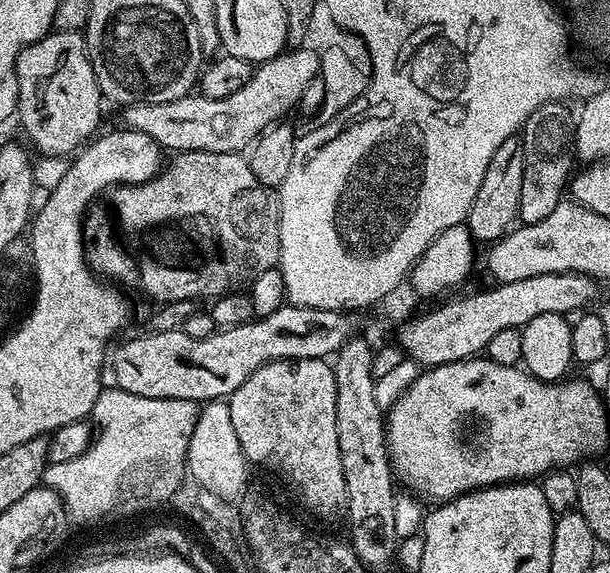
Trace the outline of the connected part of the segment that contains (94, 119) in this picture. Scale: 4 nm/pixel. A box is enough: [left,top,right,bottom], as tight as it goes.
[17,31,101,157]

